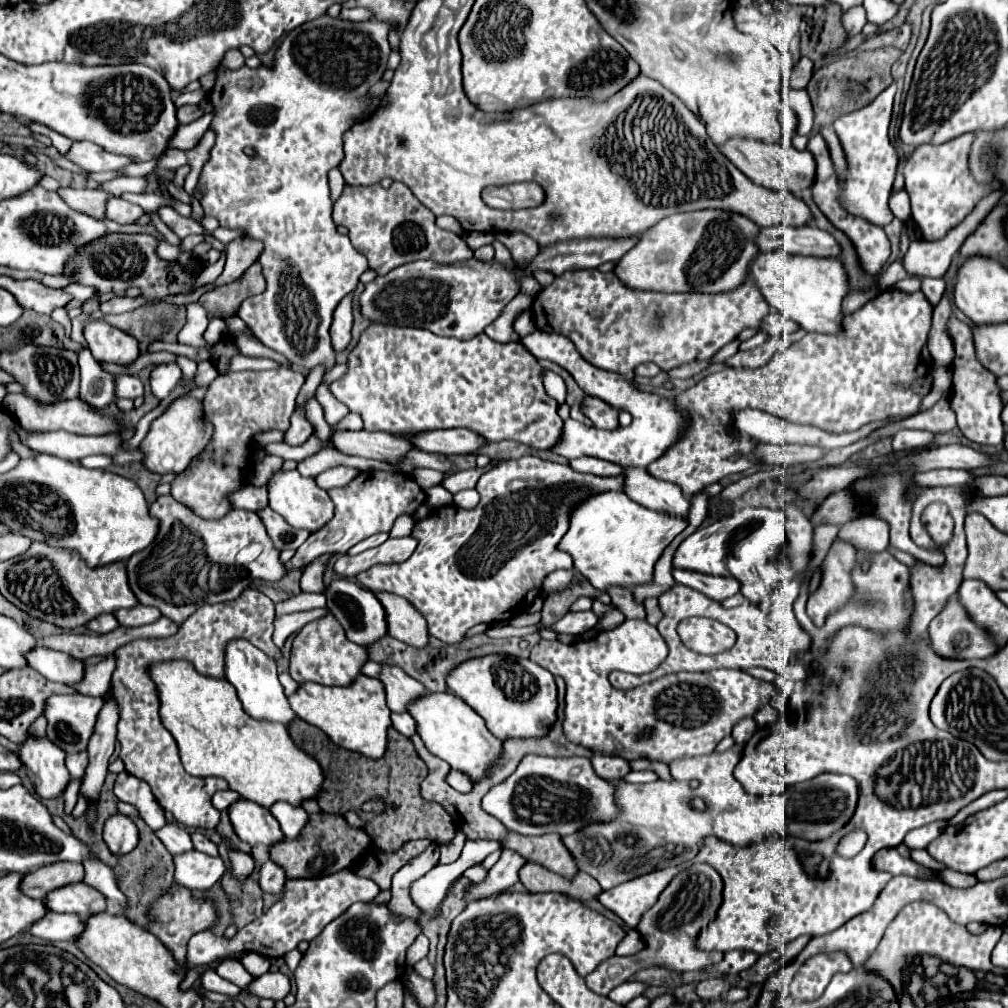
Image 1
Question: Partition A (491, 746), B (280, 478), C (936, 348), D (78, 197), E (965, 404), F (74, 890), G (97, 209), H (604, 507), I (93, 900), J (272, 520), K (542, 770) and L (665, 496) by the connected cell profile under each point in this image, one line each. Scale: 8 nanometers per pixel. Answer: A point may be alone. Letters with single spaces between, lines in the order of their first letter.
A
B
C
D G
E
F I
H
J
K
L

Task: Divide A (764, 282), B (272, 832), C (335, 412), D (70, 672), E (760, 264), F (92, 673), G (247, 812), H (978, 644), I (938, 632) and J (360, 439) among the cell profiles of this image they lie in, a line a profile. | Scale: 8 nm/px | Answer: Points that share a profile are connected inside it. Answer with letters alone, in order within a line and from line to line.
A E
B G
C
D
F
H I
J

